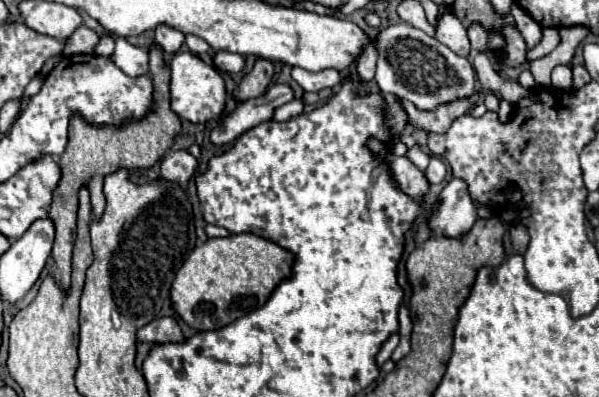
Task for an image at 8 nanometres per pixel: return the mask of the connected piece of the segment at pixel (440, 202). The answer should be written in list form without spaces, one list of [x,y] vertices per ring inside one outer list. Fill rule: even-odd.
[[[449,180],[439,192],[429,220],[429,230],[449,238],[461,238],[477,220],[477,208],[463,180]]]

